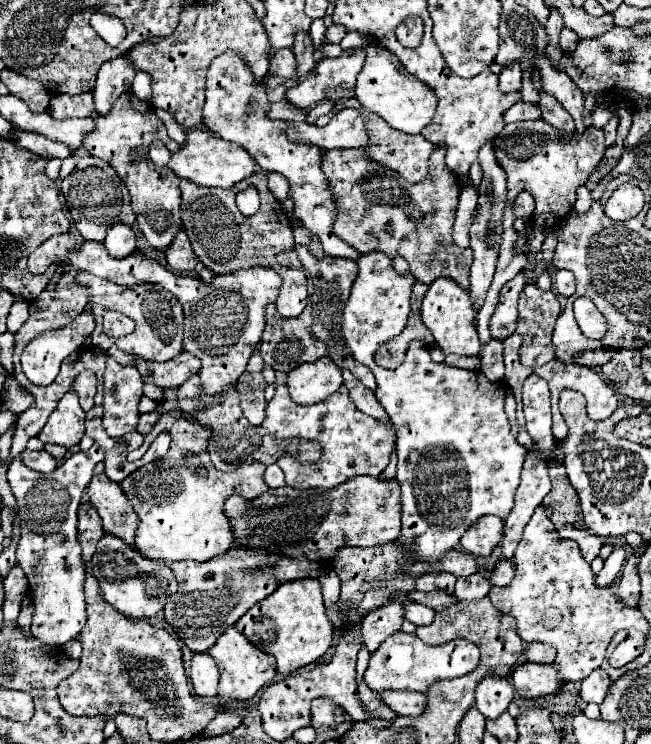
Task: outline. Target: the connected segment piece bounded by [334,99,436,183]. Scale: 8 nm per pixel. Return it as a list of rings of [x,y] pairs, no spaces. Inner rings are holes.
[[[340,99],[340,101],[336,101],[334,107],[356,107],[362,113],[364,123],[366,123],[366,127],[370,131],[370,139],[372,139],[372,145],[368,147],[368,155],[374,161],[384,163],[390,169],[398,171],[400,177],[404,177],[410,183],[422,183],[428,177],[428,159],[430,159],[430,153],[436,149],[434,143],[426,141],[422,135],[408,135],[408,133],[402,133],[402,131],[396,131],[396,129],[388,127],[388,123],[380,115],[360,107],[356,99]]]

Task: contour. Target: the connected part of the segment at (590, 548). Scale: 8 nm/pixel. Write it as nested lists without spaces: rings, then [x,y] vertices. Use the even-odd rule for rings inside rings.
[[[564,525],[559,530],[568,530],[568,537],[572,537],[572,539],[580,545],[582,555],[584,555],[584,559],[586,559],[588,563],[592,563],[592,561],[598,557],[600,547],[604,545],[602,537],[592,535],[588,529],[576,529],[576,527],[571,525]]]

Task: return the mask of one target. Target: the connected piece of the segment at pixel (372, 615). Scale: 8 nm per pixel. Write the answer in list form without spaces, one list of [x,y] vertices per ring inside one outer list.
[[[392,601],[388,607],[382,607],[380,611],[370,611],[360,625],[360,633],[364,635],[366,649],[374,653],[386,637],[400,631],[402,621],[404,621],[402,601]]]

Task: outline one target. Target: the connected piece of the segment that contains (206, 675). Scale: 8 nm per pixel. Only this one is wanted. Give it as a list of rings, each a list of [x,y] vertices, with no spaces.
[[[208,653],[192,655],[190,667],[190,681],[200,697],[214,697],[218,691],[218,667]]]

